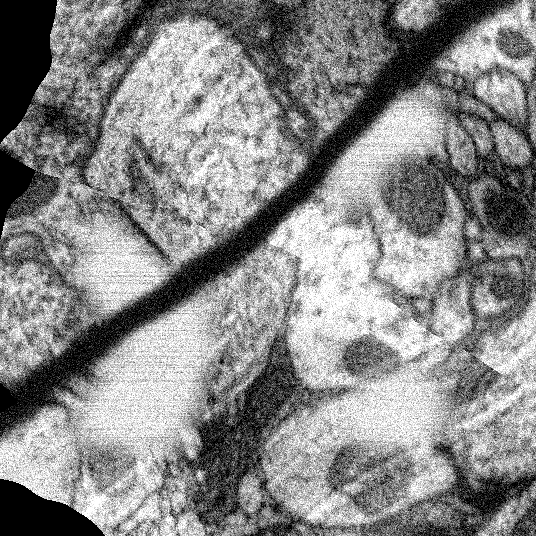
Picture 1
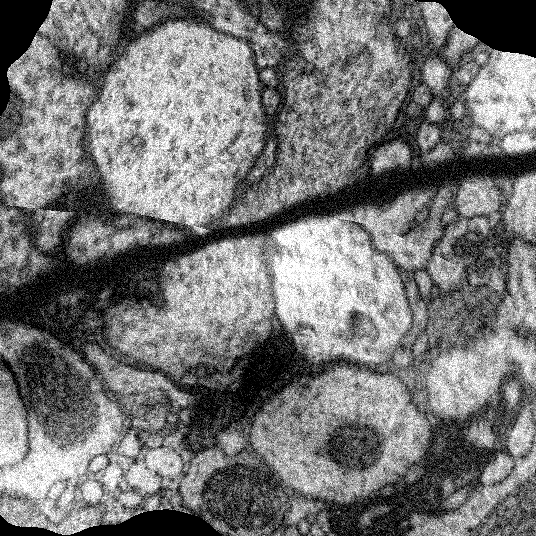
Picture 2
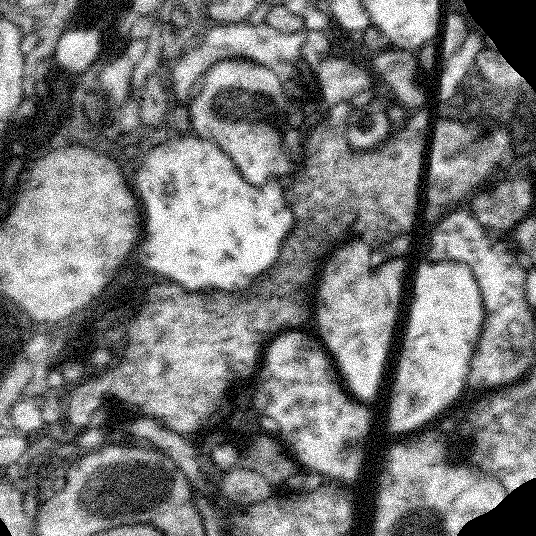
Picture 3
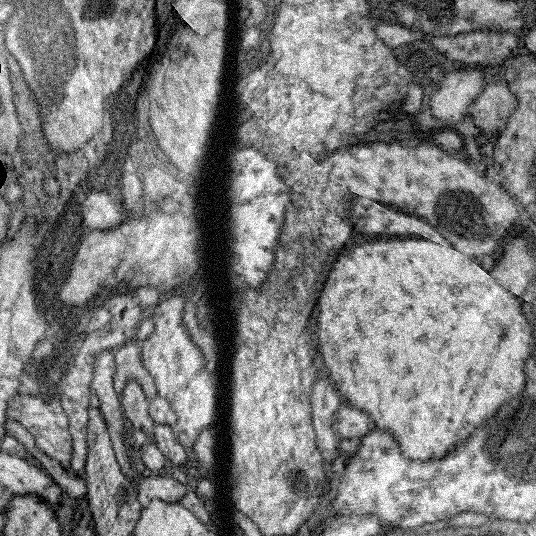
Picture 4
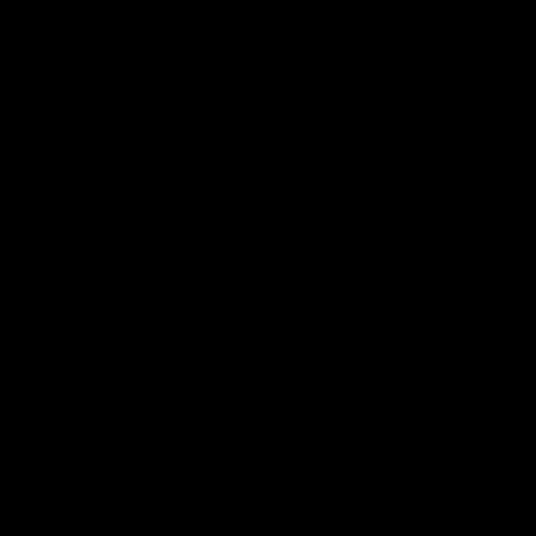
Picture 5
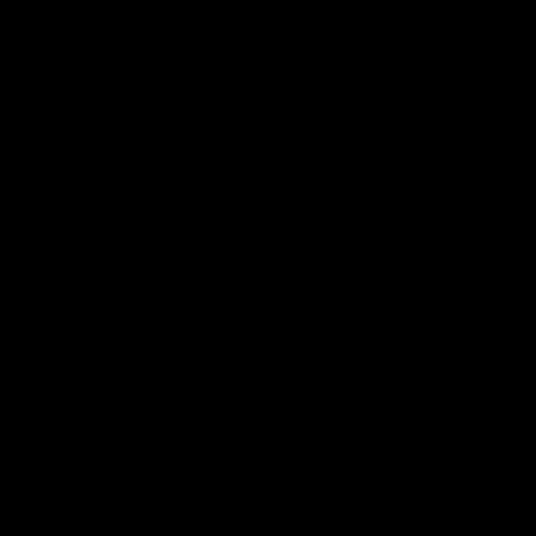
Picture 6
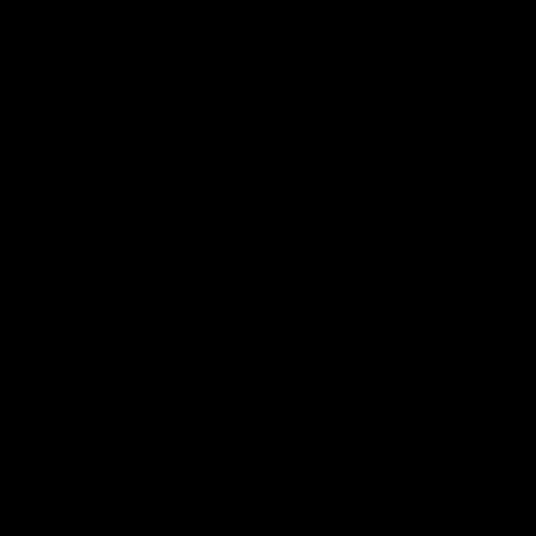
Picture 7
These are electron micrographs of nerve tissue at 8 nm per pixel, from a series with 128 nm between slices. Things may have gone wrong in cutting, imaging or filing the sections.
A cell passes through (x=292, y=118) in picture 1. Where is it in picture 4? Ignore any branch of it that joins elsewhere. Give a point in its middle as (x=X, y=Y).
(x=354, y=423)

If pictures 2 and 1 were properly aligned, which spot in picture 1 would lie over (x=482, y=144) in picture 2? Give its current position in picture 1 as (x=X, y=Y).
(x=450, y=80)

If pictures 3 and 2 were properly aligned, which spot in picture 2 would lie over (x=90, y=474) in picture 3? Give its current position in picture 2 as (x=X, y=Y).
(x=86, y=423)

